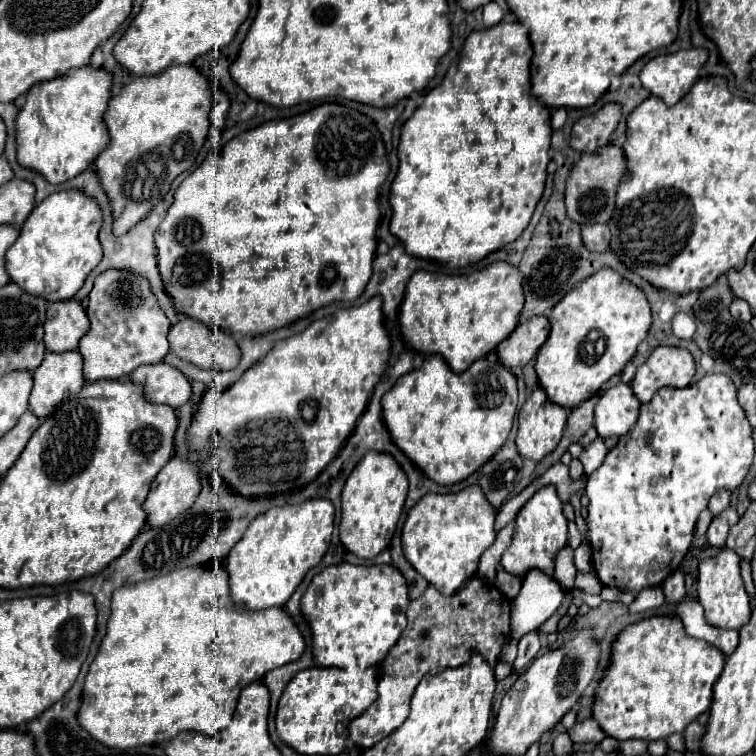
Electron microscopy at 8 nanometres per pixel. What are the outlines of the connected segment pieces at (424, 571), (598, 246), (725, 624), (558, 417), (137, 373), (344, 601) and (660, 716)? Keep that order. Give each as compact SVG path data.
M478 484L454 494L426 494L408 512L402 530L406 560L442 594L454 594L478 570L480 556L496 540L496 510L484 498Z
M588 224L582 228L582 238L584 238L584 244L588 246L588 250L606 252L610 248L612 234L610 234L608 224Z
M722 548L716 556L700 562L696 590L698 600L704 606L704 614L712 626L738 630L750 620L750 596L744 590L744 582L740 576L740 556L734 550Z
M536 388L524 402L518 414L518 434L516 434L516 446L522 458L532 458L534 462L540 462L546 454L550 454L556 444L562 438L562 432L566 428L566 410L554 402L548 402L548 396L542 388Z
M166 362L146 364L132 372L134 382L144 384L146 396L156 404L168 404L172 408L180 408L192 396L190 380L176 368Z
M336 564L324 568L314 576L306 594L302 596L302 614L308 618L312 636L314 636L314 660L316 666L336 666L346 668L350 664L374 666L384 660L384 654L396 644L404 626L406 626L406 608L410 604L406 578L392 564L374 564L374 566L354 566L354 564Z
M650 616L622 630L612 646L612 662L596 690L592 708L600 728L616 740L664 740L670 734L682 734L712 704L712 686L724 670L726 656L716 646L686 634L678 616Z

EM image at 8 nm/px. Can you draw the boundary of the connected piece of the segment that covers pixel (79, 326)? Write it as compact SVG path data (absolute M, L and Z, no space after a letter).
M78 300L50 302L44 324L44 344L48 352L76 350L80 338L88 332L90 322L86 308Z

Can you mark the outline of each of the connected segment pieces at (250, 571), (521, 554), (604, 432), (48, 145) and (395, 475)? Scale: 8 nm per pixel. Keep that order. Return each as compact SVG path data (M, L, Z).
M326 498L276 506L256 516L244 532L244 538L230 550L226 558L234 602L250 610L284 606L302 582L304 574L324 558L332 530L334 504Z
M544 486L540 488L518 512L516 528L510 548L502 556L502 566L518 576L524 576L530 568L540 568L544 574L554 572L554 558L568 542L568 520L562 512L562 502L556 494L556 488Z
M620 382L606 390L594 410L596 430L600 438L624 436L636 424L638 408L640 402L628 384Z
M88 64L70 70L52 82L32 86L26 94L26 104L16 118L18 162L26 168L34 168L52 184L66 182L84 172L110 142L104 110L112 98L112 80L112 72Z
M378 450L366 452L366 456L352 470L342 490L342 544L358 558L376 558L382 550L388 548L394 536L406 494L408 478L404 470L400 470L398 462L392 458L392 454L384 454Z

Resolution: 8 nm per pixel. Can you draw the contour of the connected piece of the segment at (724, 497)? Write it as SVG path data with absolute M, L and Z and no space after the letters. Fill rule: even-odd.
M720 490L720 492L716 492L716 494L710 498L708 510L710 510L712 516L718 516L718 514L722 514L728 506L730 506L730 492L728 492L728 490Z

